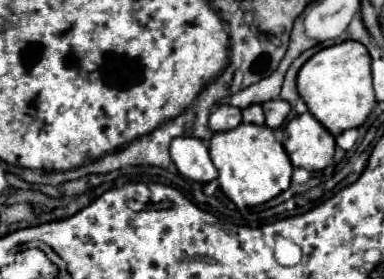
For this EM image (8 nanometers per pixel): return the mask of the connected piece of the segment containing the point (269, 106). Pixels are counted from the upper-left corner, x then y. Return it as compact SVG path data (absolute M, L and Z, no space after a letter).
M281 98L269 100L269 102L261 104L261 106L265 110L265 124L271 126L271 128L279 128L285 122L289 110L291 110L289 102L287 100L281 100Z

